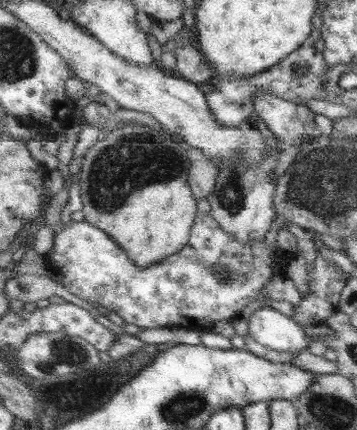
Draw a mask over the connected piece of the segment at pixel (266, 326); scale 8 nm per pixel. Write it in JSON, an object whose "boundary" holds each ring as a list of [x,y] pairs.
{"boundary":[[[261,307],[246,319],[248,334],[273,351],[303,351],[308,345],[301,326],[276,310]]]}

